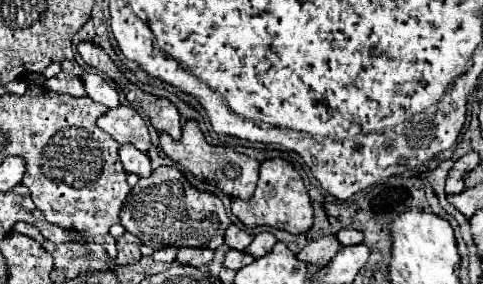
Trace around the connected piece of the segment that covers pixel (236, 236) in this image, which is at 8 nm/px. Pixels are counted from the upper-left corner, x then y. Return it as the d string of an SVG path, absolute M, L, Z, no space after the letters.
M231 224L225 230L225 244L233 250L245 250L251 244L251 240L253 240L253 236L245 230L239 230L235 224Z

